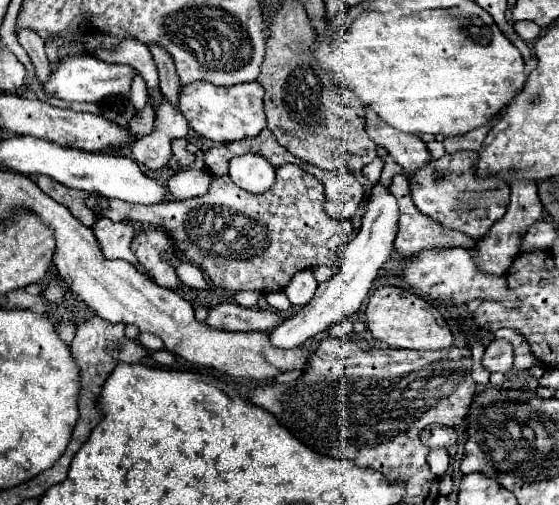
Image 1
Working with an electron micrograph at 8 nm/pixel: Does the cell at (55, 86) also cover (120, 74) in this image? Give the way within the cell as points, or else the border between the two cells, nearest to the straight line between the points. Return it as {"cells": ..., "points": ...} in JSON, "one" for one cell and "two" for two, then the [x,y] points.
{"cells":"one","points":[[72,81]]}

